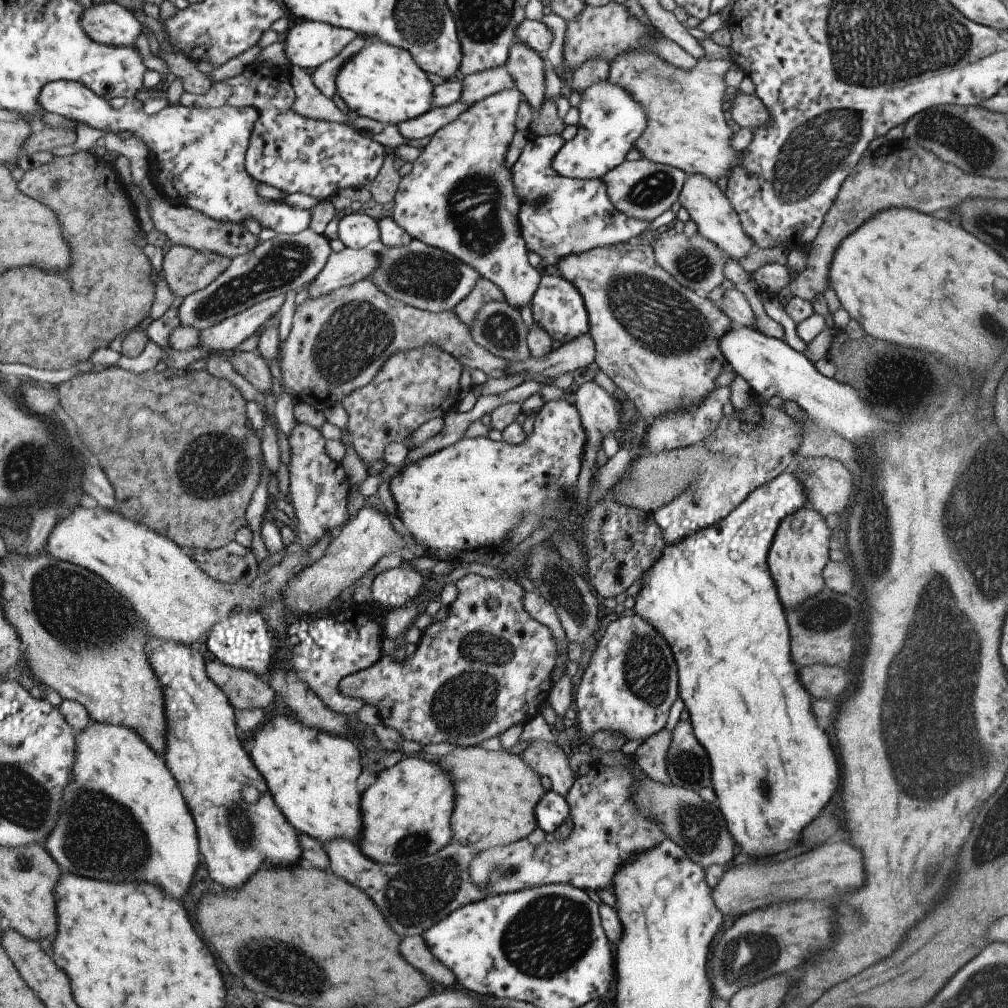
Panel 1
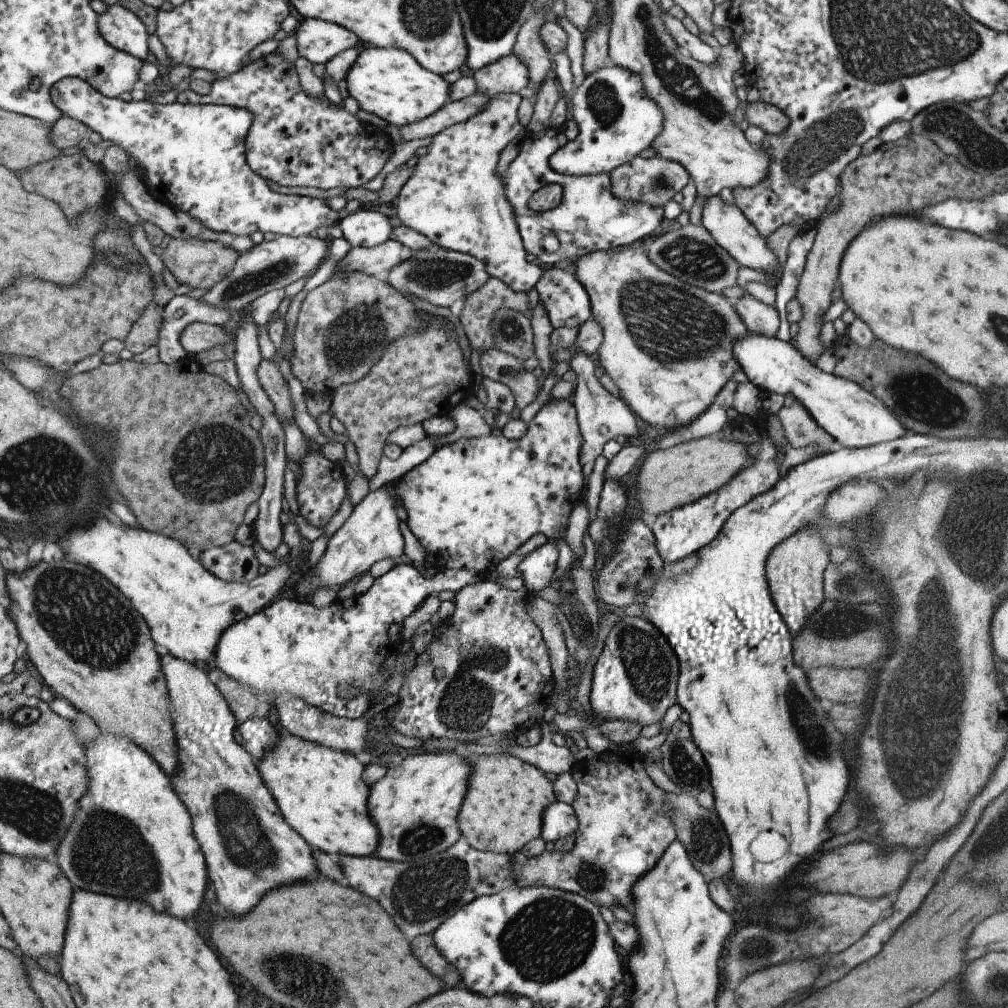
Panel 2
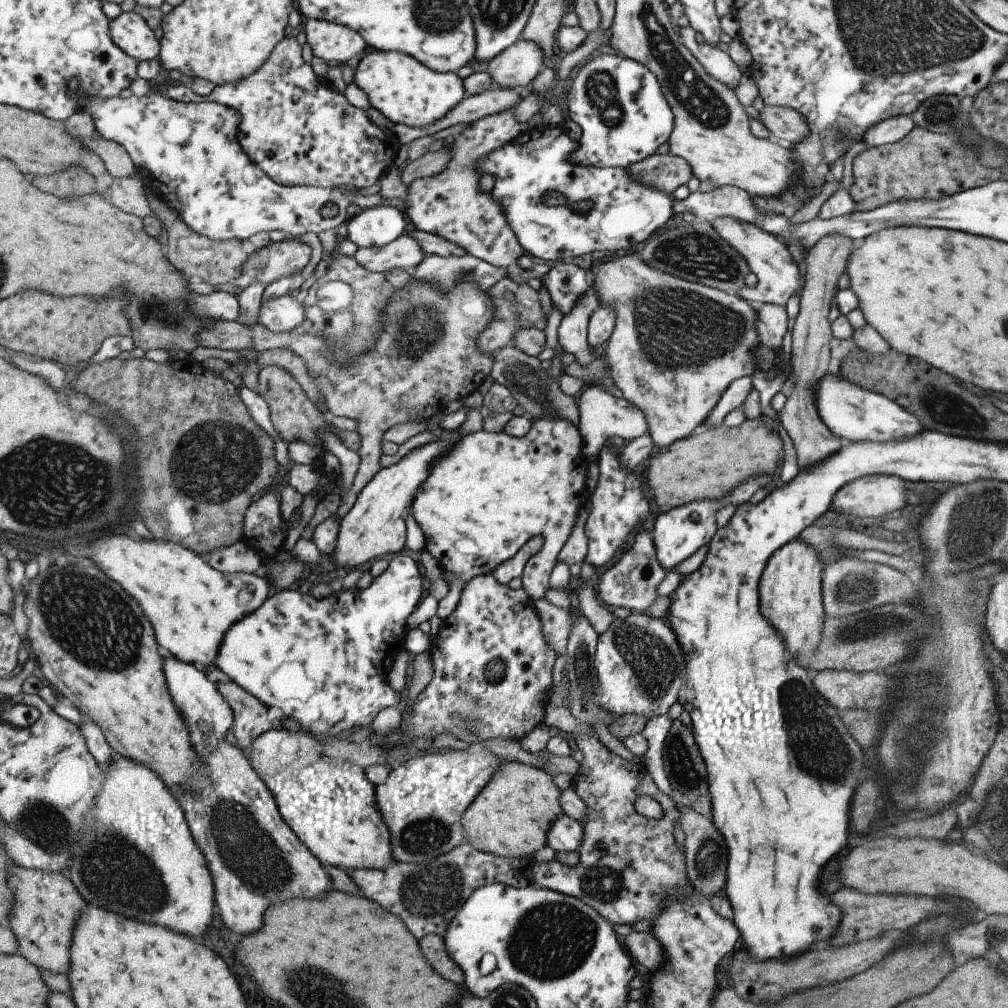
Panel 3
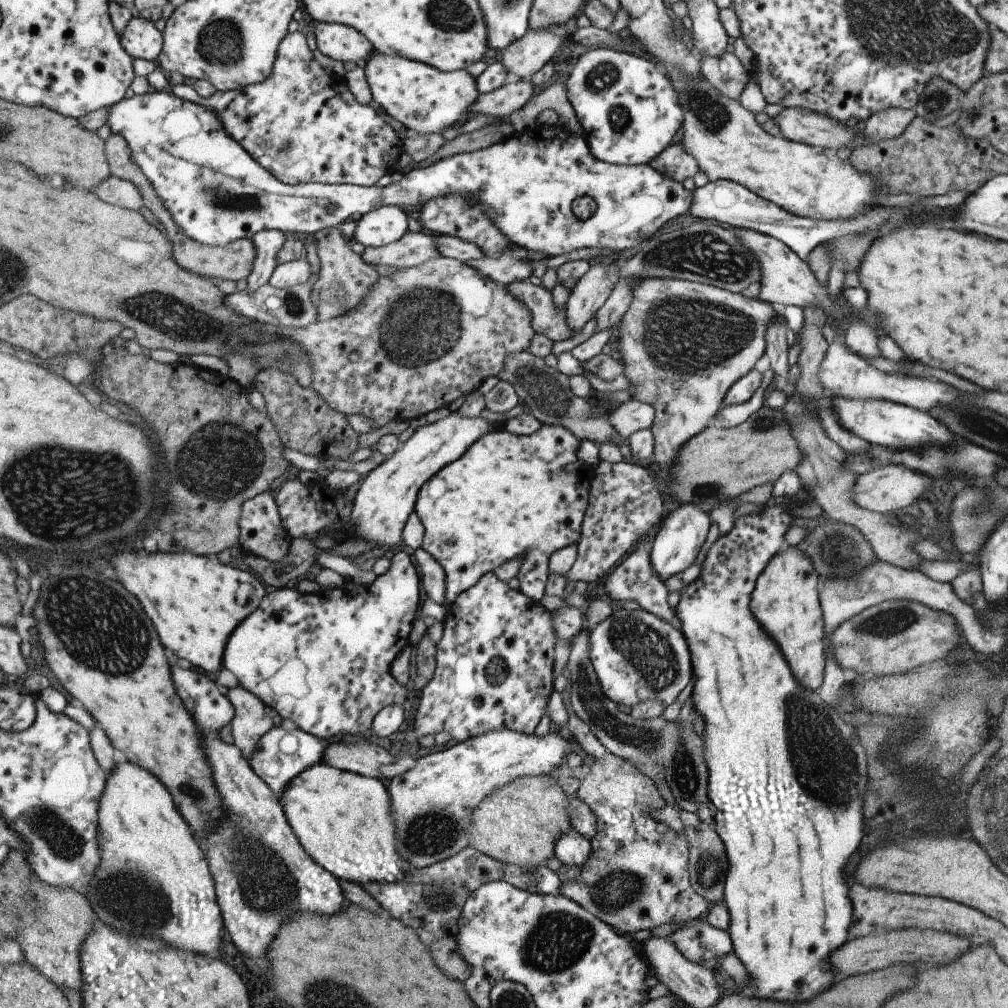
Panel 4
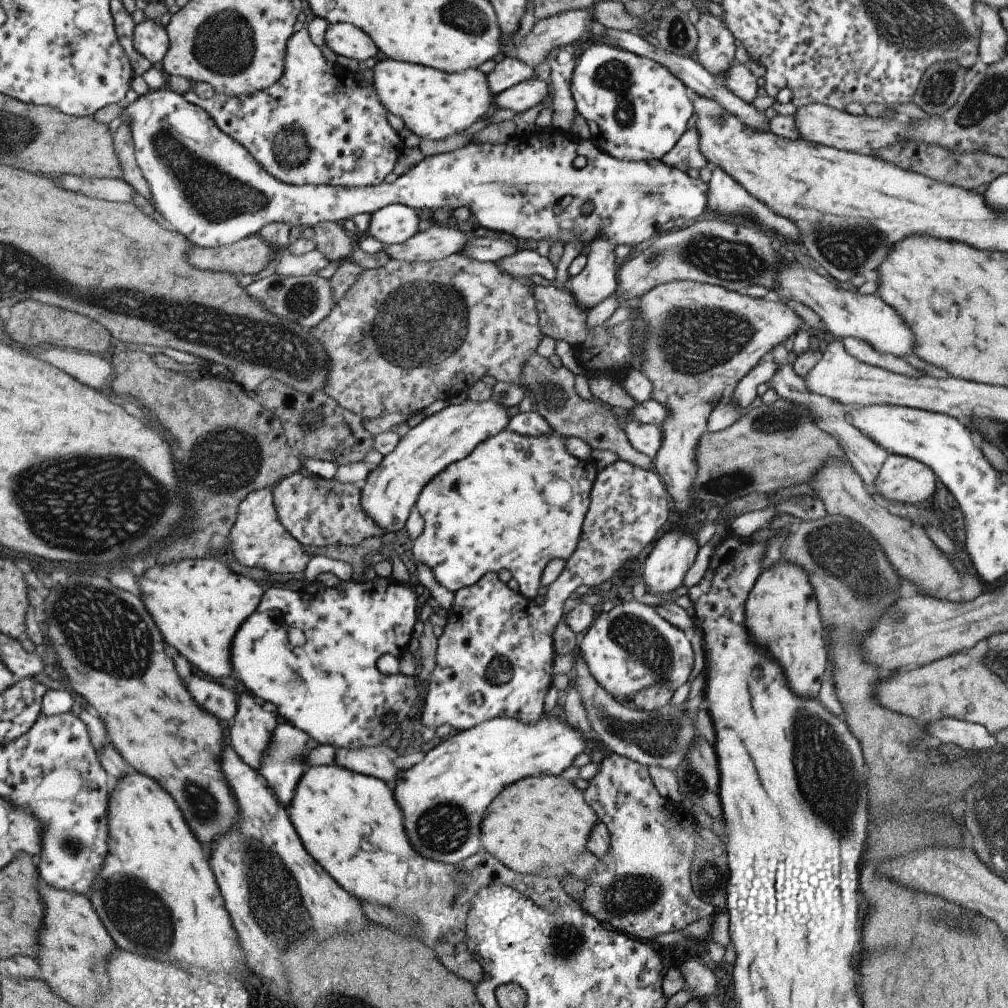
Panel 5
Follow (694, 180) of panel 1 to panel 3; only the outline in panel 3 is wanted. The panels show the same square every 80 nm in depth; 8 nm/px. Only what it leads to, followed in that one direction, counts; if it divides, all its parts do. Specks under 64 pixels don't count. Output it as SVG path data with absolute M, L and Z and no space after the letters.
M726 216L714 218L709 224L713 227L717 236L743 258L750 272L755 274L755 278L757 278L757 284L754 288L748 289L743 286L743 288L736 290L735 294L740 299L751 304L767 303L783 307L793 292L802 289L804 276L801 283L799 270L791 260L786 246L779 244L773 235L767 234L754 224Z

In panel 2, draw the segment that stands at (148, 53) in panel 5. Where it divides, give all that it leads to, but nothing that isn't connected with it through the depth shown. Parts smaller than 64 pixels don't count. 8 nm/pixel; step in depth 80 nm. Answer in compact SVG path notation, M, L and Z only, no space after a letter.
M118 4L109 5L96 16L96 29L113 48L143 60L147 49L147 32L139 18Z

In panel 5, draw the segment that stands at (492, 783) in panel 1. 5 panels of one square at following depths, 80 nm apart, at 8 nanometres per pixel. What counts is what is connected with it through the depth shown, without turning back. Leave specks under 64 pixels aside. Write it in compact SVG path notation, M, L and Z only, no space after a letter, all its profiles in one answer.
M547 775L521 778L503 788L488 804L485 816L481 819L478 836L481 850L516 873L539 873L540 876L557 878L567 875L563 856L585 847L591 827L597 821L597 815L584 801L582 792L575 789L570 782L571 780L567 781L557 775Z

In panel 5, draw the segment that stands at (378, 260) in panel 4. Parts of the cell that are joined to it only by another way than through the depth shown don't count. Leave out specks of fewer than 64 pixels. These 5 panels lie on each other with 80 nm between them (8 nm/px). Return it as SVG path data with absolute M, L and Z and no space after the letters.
M431 224L403 242L383 245L380 251L387 254L388 260L406 263L434 261L450 254L459 254L460 248L473 235L473 232L461 230L459 226Z

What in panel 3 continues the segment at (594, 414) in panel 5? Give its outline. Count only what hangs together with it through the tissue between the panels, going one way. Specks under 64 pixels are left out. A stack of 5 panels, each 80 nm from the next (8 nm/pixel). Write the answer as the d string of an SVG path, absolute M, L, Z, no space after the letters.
M507 344L495 349L491 354L492 365L489 375L495 383L506 386L515 400L518 412L523 412L530 417L559 417L567 419L575 426L577 424L578 412L576 398L571 398L561 392L558 381L550 380L546 371L541 369L540 362L535 357L527 356L515 347Z

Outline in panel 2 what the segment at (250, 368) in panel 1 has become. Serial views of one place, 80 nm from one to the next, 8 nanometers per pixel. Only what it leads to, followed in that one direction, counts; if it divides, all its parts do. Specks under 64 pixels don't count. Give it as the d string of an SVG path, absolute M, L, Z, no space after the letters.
M261 358L256 368L256 377L259 386L272 402L279 422L284 418L293 421L287 385L283 384L276 364Z

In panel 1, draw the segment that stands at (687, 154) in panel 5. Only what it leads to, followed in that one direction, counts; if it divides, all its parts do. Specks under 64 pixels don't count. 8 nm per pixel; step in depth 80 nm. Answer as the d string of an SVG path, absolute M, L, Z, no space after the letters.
M647 159L622 160L602 176L607 198L626 217L648 222L669 209L678 199L686 174L675 167L652 163Z

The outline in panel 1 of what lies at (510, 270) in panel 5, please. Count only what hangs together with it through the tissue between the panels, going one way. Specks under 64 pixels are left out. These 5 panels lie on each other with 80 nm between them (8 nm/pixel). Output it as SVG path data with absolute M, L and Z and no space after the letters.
M411 239L408 245L383 249L378 254L377 264L365 278L390 299L422 311L440 313L451 311L472 289L479 277L474 268L451 254L427 246L420 240Z

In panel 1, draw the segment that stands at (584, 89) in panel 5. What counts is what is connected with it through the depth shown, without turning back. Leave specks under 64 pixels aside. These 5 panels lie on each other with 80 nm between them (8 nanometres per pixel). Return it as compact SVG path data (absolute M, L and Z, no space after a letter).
M608 78L591 83L580 95L576 134L564 141L555 153L551 168L560 177L601 179L624 159L625 153L638 141L643 129L646 129L646 112L630 97L626 88L611 83Z

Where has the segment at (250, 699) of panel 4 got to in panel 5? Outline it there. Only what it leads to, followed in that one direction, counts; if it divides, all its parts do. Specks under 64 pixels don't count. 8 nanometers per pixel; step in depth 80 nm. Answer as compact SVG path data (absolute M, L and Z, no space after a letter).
M249 692L235 696L237 710L231 721L231 728L229 728L229 744L235 750L235 754L247 766L251 766L253 770L257 770L257 766L259 766L259 754L265 750L267 740L269 740L269 736L271 736L277 722L273 720L271 714L267 714L267 712L261 710L261 706L255 702L253 697Z

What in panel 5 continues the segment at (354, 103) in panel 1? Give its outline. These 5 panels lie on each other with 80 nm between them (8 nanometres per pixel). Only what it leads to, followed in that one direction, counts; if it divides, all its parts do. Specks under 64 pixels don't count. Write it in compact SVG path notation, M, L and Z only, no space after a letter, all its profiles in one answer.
M377 56L370 69L371 86L374 88L378 101L385 107L387 113L390 112L393 116L400 118L404 126L420 139L439 140L450 137L492 111L493 95L486 85L485 75L477 69L446 73L428 66L411 64L385 56Z

